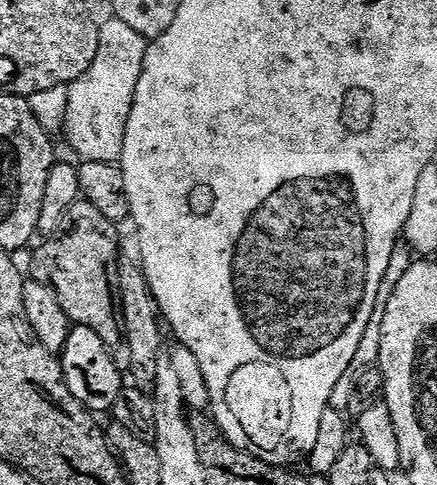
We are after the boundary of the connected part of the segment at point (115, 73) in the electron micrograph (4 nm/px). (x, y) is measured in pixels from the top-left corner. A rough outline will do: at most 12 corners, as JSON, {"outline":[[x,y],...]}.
{"outline":[[99,26],[68,86],[64,133],[81,162],[119,162],[149,38]]}

